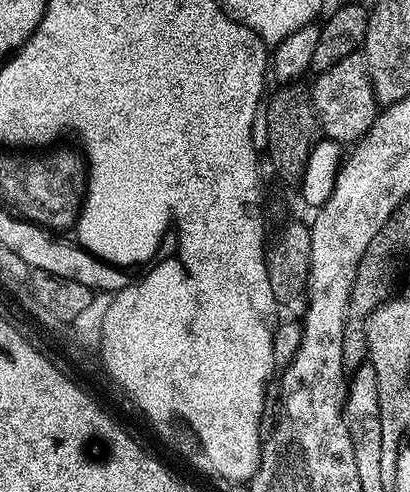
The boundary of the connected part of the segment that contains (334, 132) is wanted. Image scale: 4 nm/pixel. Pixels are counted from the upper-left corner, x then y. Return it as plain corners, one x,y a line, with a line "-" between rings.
360,51
352,52
347,58
343,58
343,62
335,62
331,70
316,73
315,79
317,81
311,84
311,95
320,131
341,146
349,143
352,145
367,135
369,127
377,120
379,105
364,55

